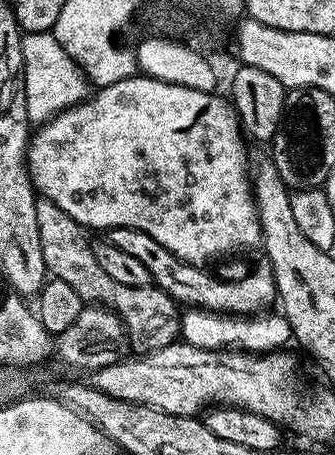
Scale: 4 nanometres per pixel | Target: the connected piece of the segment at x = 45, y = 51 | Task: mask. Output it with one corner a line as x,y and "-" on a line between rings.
51,32
24,33
21,38
25,82
24,94
30,123
44,124
67,107
84,101
91,92
91,84
75,60
64,52
63,46
55,40

